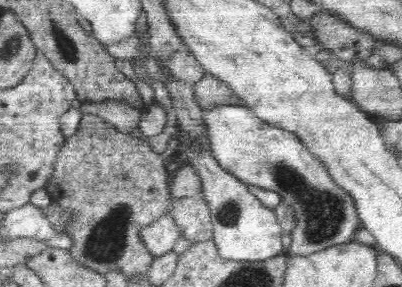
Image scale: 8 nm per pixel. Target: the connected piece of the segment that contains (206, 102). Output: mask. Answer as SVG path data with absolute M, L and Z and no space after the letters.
M206 75L192 85L195 102L202 111L208 111L218 106L243 106L243 101L234 95L227 82L214 76Z

